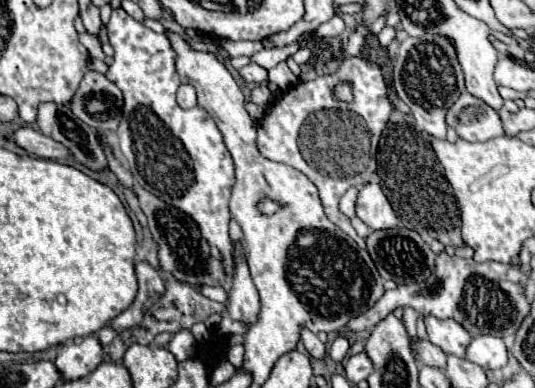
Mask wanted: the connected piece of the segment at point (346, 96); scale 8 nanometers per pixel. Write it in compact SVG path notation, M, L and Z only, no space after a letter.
M341 82L335 86L335 92L333 92L335 100L341 100L341 102L351 102L353 100L353 92L351 92L351 84L349 82Z

